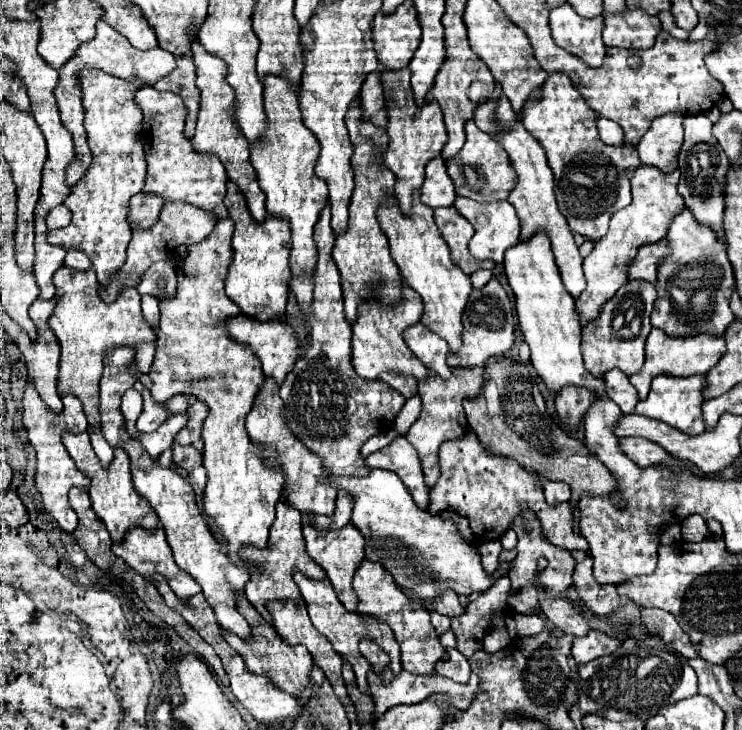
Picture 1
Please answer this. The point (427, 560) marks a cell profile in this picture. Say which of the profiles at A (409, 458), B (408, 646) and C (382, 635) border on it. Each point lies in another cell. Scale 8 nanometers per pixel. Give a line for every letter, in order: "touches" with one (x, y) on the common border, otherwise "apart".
A: touches (404, 486)
B: touches (386, 570)
C: apart

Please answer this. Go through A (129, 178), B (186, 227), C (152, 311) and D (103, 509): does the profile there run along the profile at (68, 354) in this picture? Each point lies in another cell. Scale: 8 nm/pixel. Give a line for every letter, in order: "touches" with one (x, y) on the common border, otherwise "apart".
A: touches (95, 275)
B: touches (117, 296)
C: touches (144, 317)
D: touches (96, 453)

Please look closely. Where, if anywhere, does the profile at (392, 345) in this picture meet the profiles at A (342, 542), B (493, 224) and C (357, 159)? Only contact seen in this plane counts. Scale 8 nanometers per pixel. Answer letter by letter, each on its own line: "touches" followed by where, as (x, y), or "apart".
A: apart
B: apart
C: touches (379, 301)

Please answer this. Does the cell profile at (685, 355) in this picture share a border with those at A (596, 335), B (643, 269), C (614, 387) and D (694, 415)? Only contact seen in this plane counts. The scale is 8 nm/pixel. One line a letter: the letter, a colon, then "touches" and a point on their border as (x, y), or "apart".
A: touches (644, 352)
B: apart
C: touches (634, 387)
D: touches (669, 375)

